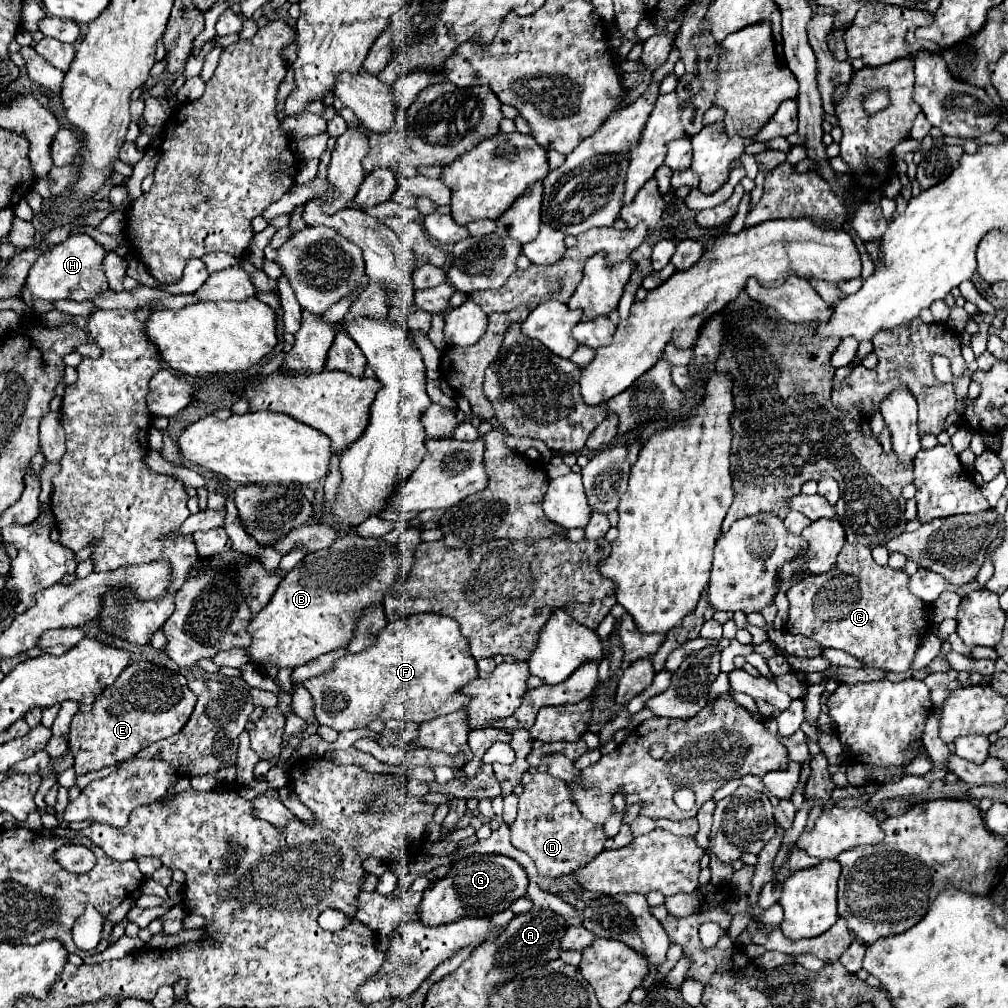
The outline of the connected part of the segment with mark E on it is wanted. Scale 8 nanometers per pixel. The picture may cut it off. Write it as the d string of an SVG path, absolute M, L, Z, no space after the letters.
M149 661L125 667L117 681L97 695L93 709L89 713L77 713L71 721L69 751L75 757L75 773L85 775L89 771L121 763L151 743L177 735L189 721L195 703L197 697L187 687L187 679L181 673L161 669Z

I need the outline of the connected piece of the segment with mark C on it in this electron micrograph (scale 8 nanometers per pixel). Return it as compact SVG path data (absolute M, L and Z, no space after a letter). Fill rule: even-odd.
M845 543L831 571L813 575L787 591L789 619L785 631L805 635L823 647L843 649L867 667L903 673L929 633L929 609L909 591L909 575L879 567L869 547Z

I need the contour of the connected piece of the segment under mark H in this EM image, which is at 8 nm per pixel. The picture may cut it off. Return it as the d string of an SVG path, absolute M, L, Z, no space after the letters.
M75 233L69 235L67 241L53 245L47 253L43 253L35 265L31 267L31 273L27 275L25 285L29 287L29 291L37 297L37 299L47 299L47 301L59 301L59 299L69 299L73 297L73 301L93 301L97 297L97 293L107 291L107 279L105 279L105 271L103 271L103 257L105 257L105 247L99 245L97 241L93 241L87 233Z

